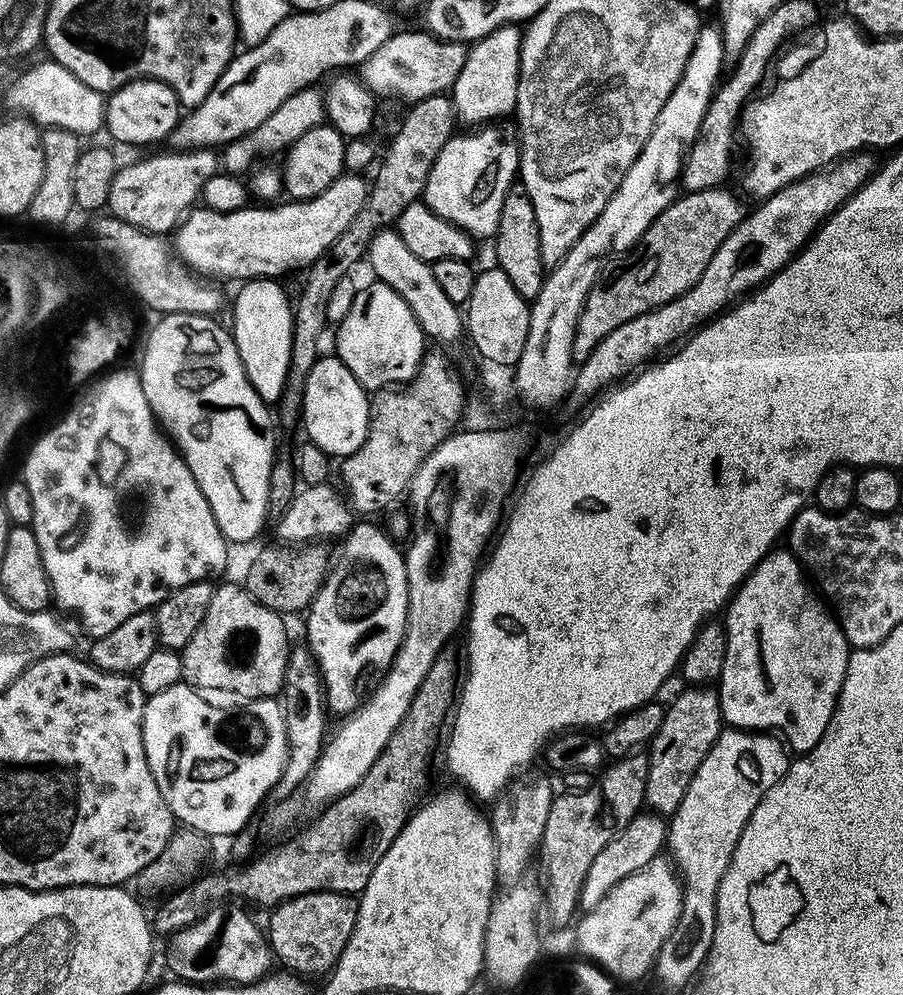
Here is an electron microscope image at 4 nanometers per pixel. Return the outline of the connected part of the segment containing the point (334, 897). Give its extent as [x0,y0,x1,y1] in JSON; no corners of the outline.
[266,891,359,978]

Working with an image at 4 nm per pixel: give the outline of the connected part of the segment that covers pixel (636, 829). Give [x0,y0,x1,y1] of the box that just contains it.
[580,810,668,910]

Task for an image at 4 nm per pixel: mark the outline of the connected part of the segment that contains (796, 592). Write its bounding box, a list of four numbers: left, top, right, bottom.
[718,550,850,754]

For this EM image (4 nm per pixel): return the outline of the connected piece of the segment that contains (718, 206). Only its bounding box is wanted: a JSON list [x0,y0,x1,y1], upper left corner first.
[577,186,746,344]

